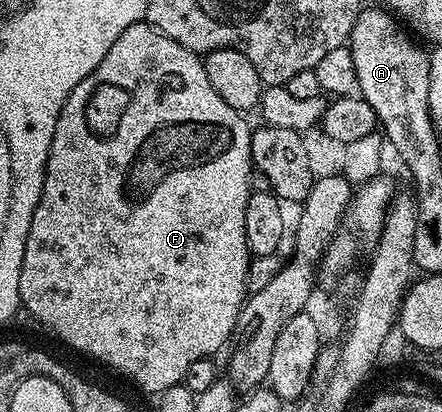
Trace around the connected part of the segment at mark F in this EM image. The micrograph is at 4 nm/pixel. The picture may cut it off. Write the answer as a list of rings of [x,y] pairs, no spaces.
[[[144,21],[123,29],[119,41],[107,49],[107,57],[75,85],[59,113],[59,121],[55,121],[43,193],[39,205],[35,205],[31,229],[27,229],[27,245],[23,249],[23,269],[19,273],[21,307],[29,310],[43,326],[50,327],[67,346],[114,367],[145,391],[160,393],[178,386],[194,361],[216,356],[216,351],[232,340],[241,306],[247,298],[245,286],[251,256],[243,229],[243,213],[247,213],[251,194],[249,178],[255,168],[251,157],[251,127],[245,124],[245,119],[242,112],[231,109],[231,105],[215,93],[211,81],[207,81],[205,65],[198,52],[179,45],[179,41],[171,41],[171,37]]]

